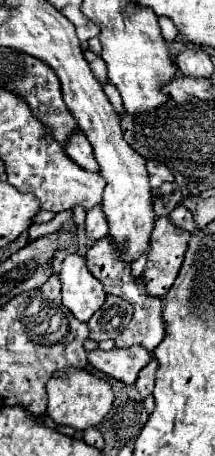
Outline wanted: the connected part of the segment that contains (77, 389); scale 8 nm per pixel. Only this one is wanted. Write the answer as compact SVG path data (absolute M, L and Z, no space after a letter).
M86 369L56 371L56 375L46 385L46 393L48 393L48 417L54 423L70 425L80 431L88 427L96 427L104 419L104 415L110 411L114 401L112 387L104 379L88 373Z

